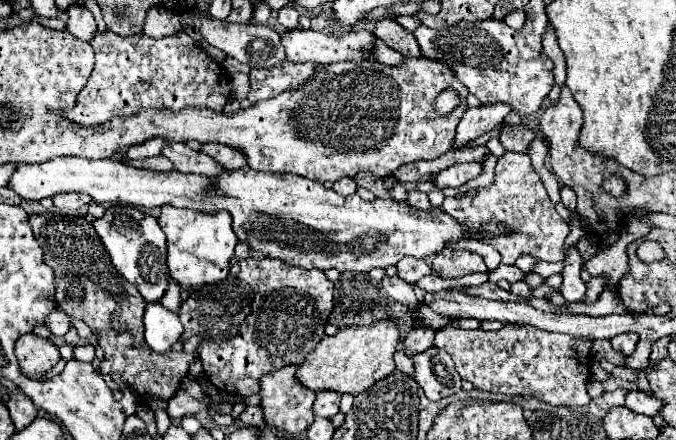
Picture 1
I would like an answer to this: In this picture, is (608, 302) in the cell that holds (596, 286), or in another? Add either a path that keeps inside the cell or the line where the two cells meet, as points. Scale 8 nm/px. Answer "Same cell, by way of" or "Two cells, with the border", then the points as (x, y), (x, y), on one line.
Two cells, with the border (580, 303), (594, 304), (594, 302), (597, 302), (598, 298), (604, 293), (604, 290), (607, 290), (611, 287)

